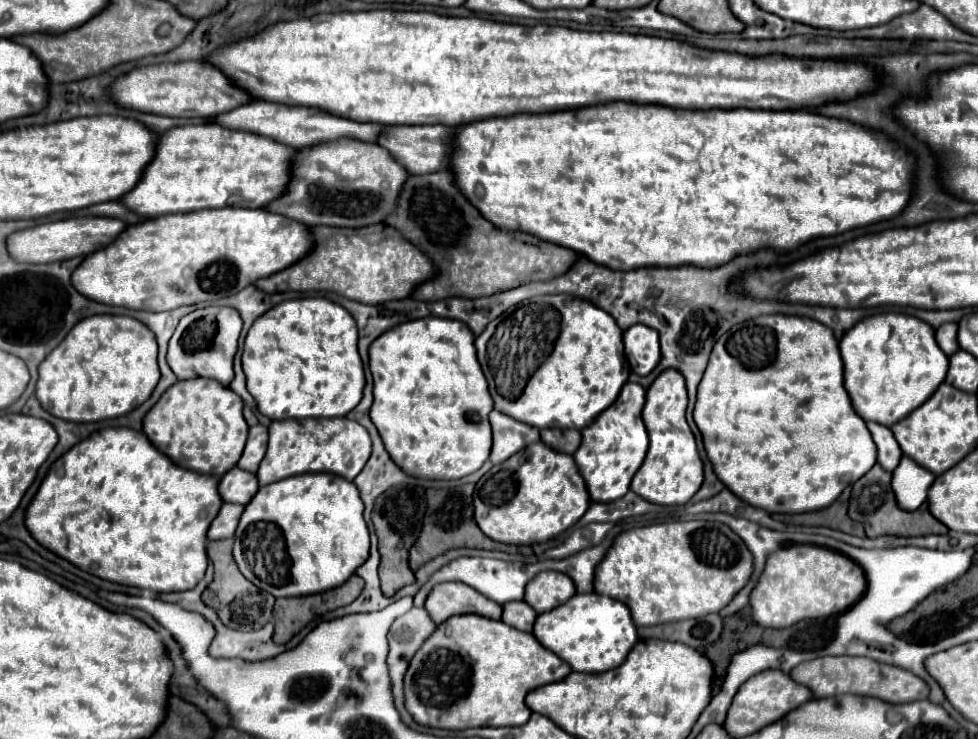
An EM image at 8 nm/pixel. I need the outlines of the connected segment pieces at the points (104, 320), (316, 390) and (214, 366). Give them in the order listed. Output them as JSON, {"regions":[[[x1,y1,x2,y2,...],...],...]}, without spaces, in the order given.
{"regions":[[[97,314,79,322,61,344,39,364,39,380,37,380,37,400,43,410,49,414,69,420,69,422,101,422,109,418,119,418,135,408,139,408,155,390,159,382,159,366,157,366,157,342,151,330,131,318,131,316,111,316]],[[303,298,303,300,287,300,287,302,281,302,277,306,273,306,271,310,267,310,263,314,263,318,257,318,245,338,245,348,243,348,243,372,247,376,247,390,249,394,255,398,257,402,257,408,263,416,271,418,271,420,285,420,285,418,295,418,295,420,303,420,303,418,335,418,335,416,345,416,349,414,361,400,363,396,363,386,365,386,365,376,363,376,363,364,361,364,361,358,359,358,359,352,357,352,357,326,355,326,355,320,351,318,351,314,327,300,327,298]],[[195,310,181,318,175,334,169,340,167,362,179,380,191,378,211,378,223,386,229,386,233,380,233,358,237,354,239,328,225,328,219,336,219,322,215,316,205,316,205,312]]]}

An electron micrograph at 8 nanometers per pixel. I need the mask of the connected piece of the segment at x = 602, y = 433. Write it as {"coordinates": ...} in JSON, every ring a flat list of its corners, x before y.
{"coordinates":[[627,382,621,388,619,398,603,410,597,420,587,426,581,434,581,446,573,454,577,468,587,484,589,496,593,502,613,502,615,498,621,498,627,494,633,474,643,464,645,452,647,452,647,430,641,420,641,410,645,404,645,388,639,384]]}

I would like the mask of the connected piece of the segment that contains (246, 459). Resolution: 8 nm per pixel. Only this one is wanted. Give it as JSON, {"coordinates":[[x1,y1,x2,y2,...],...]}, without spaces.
{"coordinates":[[257,424,249,428,249,438,247,438,243,456,237,462,237,466,247,472,257,472,259,462,265,456,265,450,267,450,267,428,263,424]]}

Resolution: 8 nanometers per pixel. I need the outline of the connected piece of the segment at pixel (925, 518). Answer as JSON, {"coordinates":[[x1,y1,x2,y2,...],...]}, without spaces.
{"coordinates":[[875,464,863,478,859,478,853,484,853,492,851,492,851,500,849,500,849,516,855,522,863,522,865,526,865,534,869,538,877,538,877,536,927,536,927,534,947,534,947,528,943,524,939,524,927,504,923,504,919,510,915,512,907,512,901,510,897,506,897,500,893,496,891,490,891,472,883,470,879,464]]}

